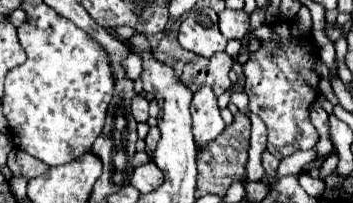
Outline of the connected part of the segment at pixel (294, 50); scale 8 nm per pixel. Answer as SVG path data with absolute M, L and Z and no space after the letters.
M282 19L272 25L272 33L276 39L262 41L260 49L244 63L244 91L250 97L250 109L268 125L268 151L276 159L284 159L294 151L312 149L318 143L318 131L310 123L308 107L318 97L320 75L314 69L318 55L310 37L294 39L288 21Z

